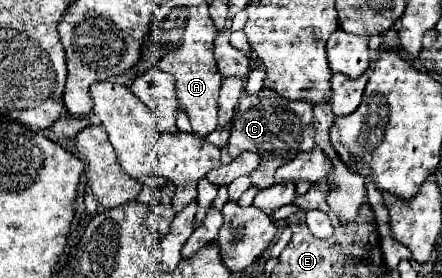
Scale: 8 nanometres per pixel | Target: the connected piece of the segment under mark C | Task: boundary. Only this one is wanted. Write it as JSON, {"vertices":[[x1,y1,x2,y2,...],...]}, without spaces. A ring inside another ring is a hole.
{"vertices":[[262,89,258,95,246,95,240,101,230,129,228,153,232,159,238,157,238,153,242,151,252,151,262,157,260,167,250,175,250,185,258,189,272,187,276,183,274,173,278,167,282,167,286,161,292,161,298,153,310,151,314,147,314,125,310,115,312,115,312,105,282,101,276,119,276,93,270,89],[302,121,310,121,310,123,302,123]]}

